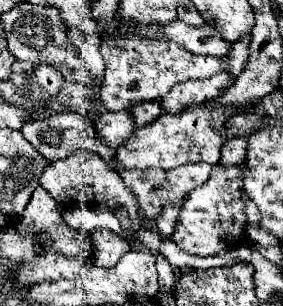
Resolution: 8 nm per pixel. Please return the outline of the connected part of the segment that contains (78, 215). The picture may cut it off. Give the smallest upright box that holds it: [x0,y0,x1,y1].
[62,209,122,235]

